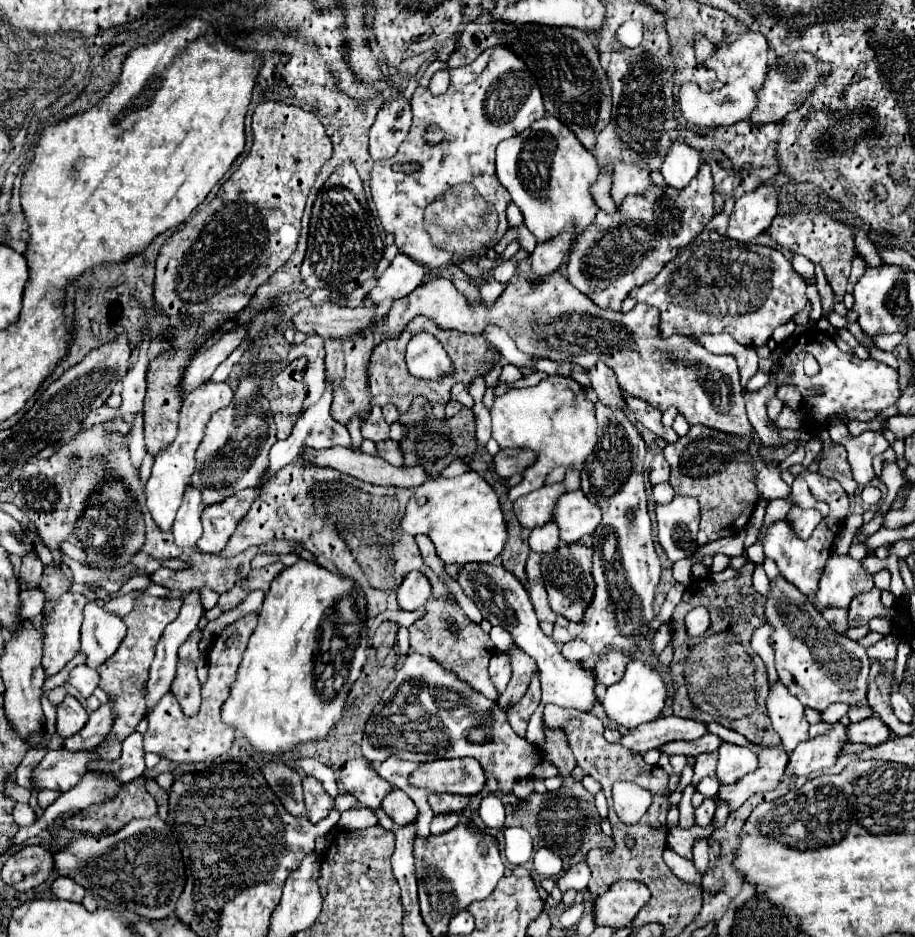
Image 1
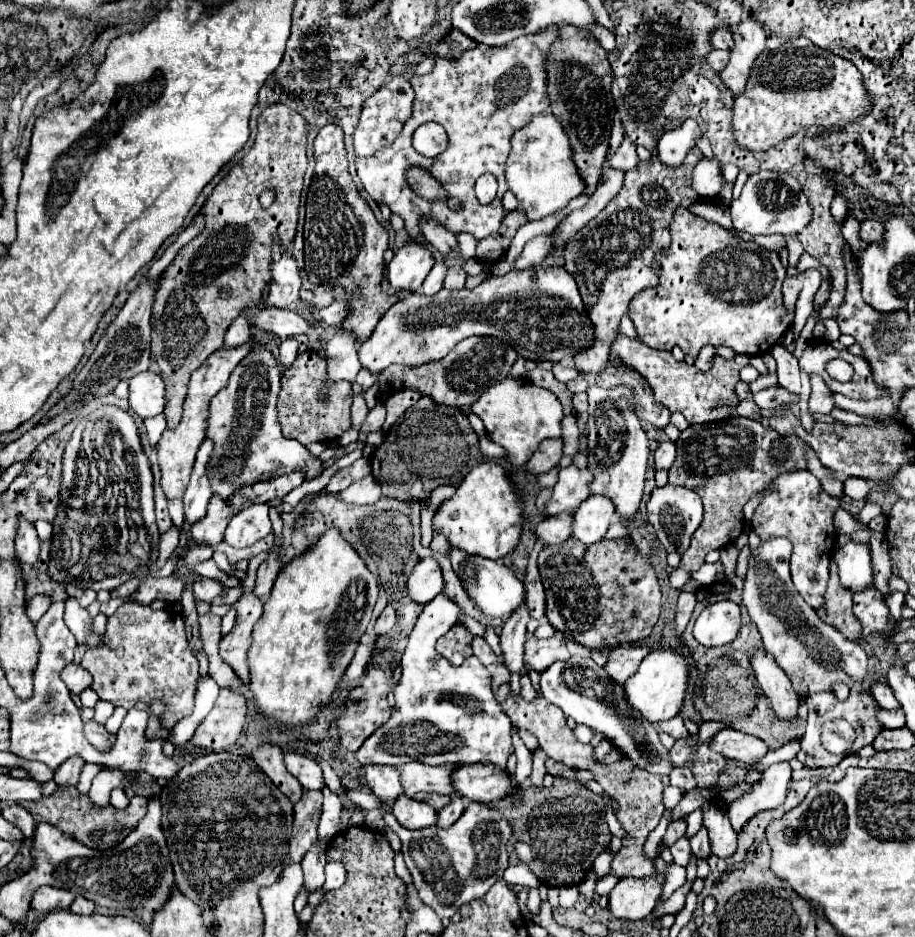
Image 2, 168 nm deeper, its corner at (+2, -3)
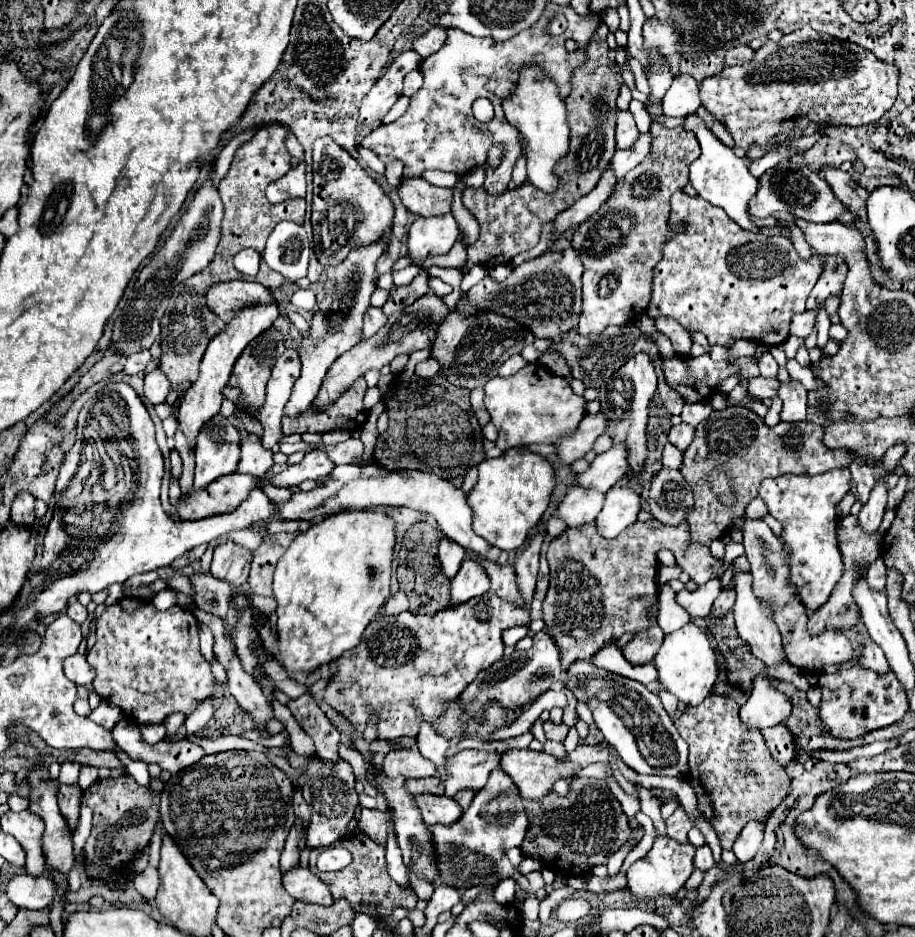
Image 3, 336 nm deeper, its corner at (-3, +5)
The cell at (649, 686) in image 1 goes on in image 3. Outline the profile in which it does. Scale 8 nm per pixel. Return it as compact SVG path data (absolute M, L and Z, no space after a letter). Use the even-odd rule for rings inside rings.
M687 623L679 631L667 635L653 663L659 671L659 683L663 683L665 689L685 705L699 705L711 693L719 673L717 653L711 645L711 639L695 623Z

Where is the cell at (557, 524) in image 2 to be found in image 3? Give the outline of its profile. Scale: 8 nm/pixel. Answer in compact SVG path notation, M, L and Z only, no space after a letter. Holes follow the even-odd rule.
M573 485L565 495L563 503L557 507L557 517L561 517L569 527L595 521L595 517L603 509L603 501L605 501L605 493L597 489Z

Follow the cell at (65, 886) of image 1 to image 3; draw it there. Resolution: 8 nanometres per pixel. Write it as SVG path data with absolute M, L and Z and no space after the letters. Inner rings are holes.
M15 875L5 885L5 895L15 907L23 909L45 909L51 903L55 885L51 885L51 877L31 877L31 875Z

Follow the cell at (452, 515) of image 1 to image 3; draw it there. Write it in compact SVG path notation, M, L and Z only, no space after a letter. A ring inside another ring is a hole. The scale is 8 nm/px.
M513 447L495 459L481 461L477 469L479 481L469 493L471 507L475 509L475 533L503 551L519 549L525 543L529 529L539 523L549 507L551 493L555 489L553 465L539 453Z

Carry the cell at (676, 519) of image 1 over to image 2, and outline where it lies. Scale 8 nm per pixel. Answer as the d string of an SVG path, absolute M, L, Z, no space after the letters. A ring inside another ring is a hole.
M678 485L654 487L650 501L646 505L646 511L648 511L648 521L656 529L658 541L664 545L664 549L668 553L678 553L678 555L682 555L690 547L690 537L702 521L702 501L700 501L700 497L694 491L690 491L686 487L678 487Z

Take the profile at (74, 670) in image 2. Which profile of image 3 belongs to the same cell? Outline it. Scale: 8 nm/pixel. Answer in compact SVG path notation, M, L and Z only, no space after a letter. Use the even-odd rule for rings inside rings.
M77 653L77 655L67 657L67 661L65 661L65 675L67 675L73 683L77 683L77 685L91 687L93 679L95 679L95 669L87 663L85 655Z

